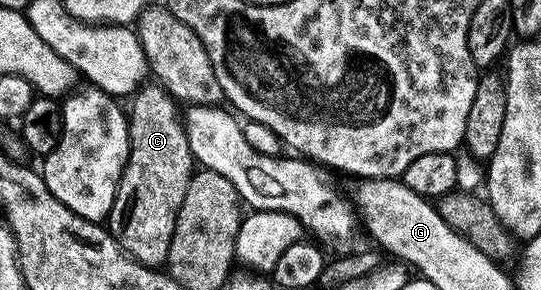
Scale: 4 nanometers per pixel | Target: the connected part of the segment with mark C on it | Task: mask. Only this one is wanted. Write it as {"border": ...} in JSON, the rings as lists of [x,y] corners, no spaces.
{"border":[[[145,84],[140,87],[132,95],[131,101],[133,103],[127,106],[127,121],[129,124],[129,158],[125,162],[125,170],[121,173],[121,183],[117,189],[117,195],[115,196],[115,204],[113,205],[113,213],[111,215],[111,222],[114,222],[114,226],[111,226],[111,233],[118,242],[121,243],[121,249],[125,251],[129,257],[135,261],[140,262],[142,266],[148,266],[150,268],[161,268],[166,265],[168,260],[168,248],[169,242],[172,240],[174,222],[177,218],[177,213],[180,210],[180,205],[183,204],[183,198],[185,189],[188,188],[188,182],[193,178],[195,173],[195,159],[191,148],[189,147],[189,141],[185,135],[185,127],[182,119],[179,117],[179,110],[177,114],[178,103],[169,91],[162,88],[160,85],[149,86]]]}

